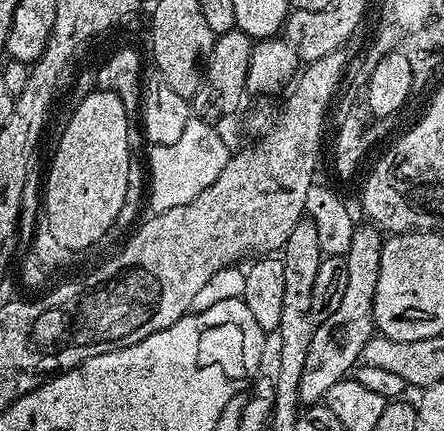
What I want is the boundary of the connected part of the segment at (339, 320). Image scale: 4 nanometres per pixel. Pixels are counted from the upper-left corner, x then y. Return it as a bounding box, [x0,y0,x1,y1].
[299,224,384,403]

